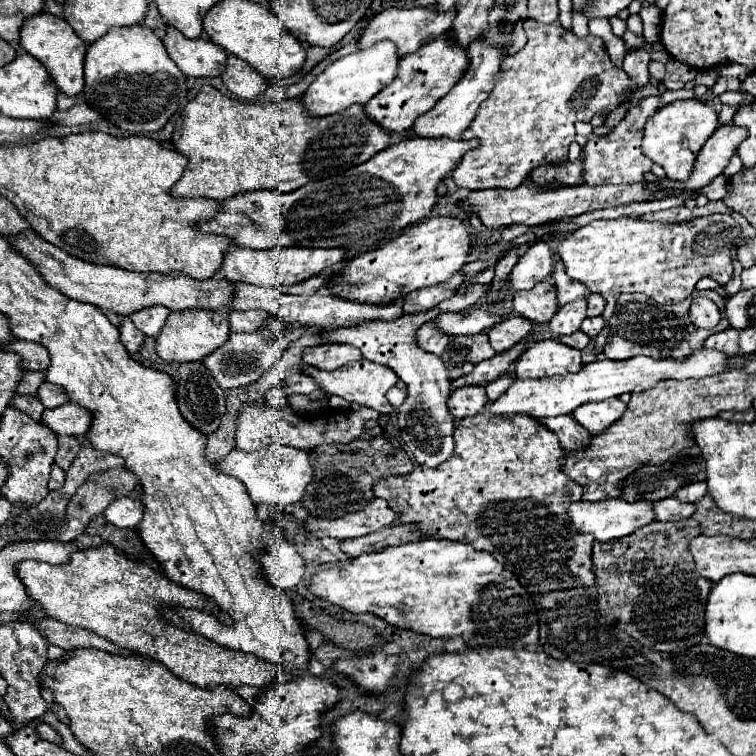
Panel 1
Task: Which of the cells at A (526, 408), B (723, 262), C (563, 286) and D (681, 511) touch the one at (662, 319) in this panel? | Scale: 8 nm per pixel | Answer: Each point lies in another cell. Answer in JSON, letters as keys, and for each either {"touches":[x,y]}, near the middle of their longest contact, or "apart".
{"A":{"touches":[650,357]},"B":{"touches":[648,297]},"C":"apart","D":"apart"}

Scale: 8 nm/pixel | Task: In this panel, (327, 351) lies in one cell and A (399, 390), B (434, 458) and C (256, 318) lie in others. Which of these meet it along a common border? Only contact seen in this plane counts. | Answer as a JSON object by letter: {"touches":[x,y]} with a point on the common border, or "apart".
{"A":"apart","B":{"touches":[348,344]},"C":"apart"}

